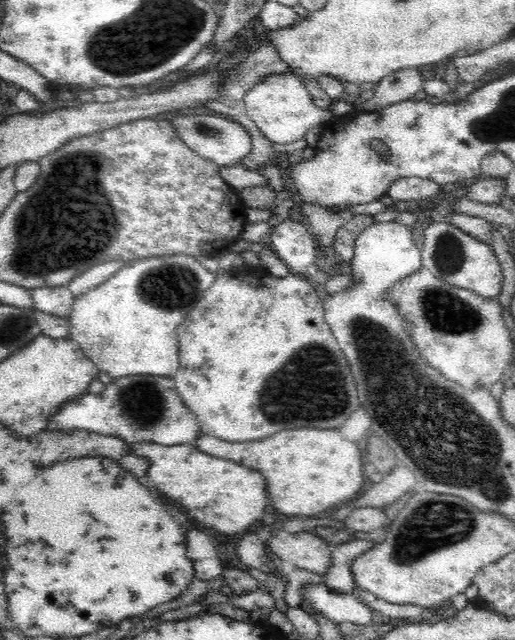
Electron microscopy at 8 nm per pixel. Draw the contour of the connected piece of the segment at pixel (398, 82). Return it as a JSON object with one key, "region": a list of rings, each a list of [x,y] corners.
{"region":[[[418,67],[398,70],[384,76],[377,84],[374,97],[356,108],[352,105],[353,112],[375,111],[378,108],[392,105],[407,99],[412,99],[416,92],[423,89],[426,80],[422,78]]]}

